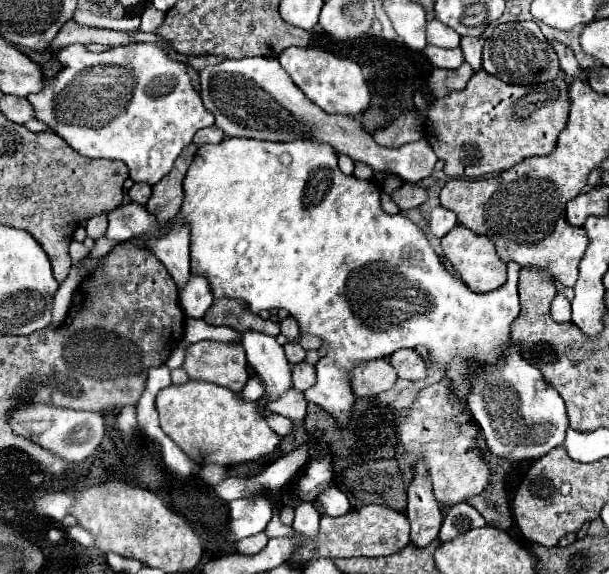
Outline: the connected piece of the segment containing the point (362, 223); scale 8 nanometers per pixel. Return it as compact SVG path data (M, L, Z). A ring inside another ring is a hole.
M225 137L221 143L217 145L203 145L197 149L191 167L185 175L183 181L183 191L185 191L185 199L183 205L177 213L177 217L169 223L171 227L179 227L177 219L187 219L187 223L191 223L191 271L199 271L199 275L207 275L209 283L205 277L197 277L191 275L187 287L181 291L179 301L181 307L185 311L187 317L203 317L205 311L211 307L213 303L213 295L215 299L221 297L229 297L229 299L237 299L249 305L251 313L261 313L261 311L271 311L271 309L287 309L291 313L291 317L299 323L303 333L309 335L317 335L321 339L327 341L327 355L323 359L319 359L317 367L317 383L305 391L305 399L309 403L319 405L321 409L325 409L331 417L335 417L339 427L345 427L351 421L353 415L353 405L355 405L355 395L351 395L351 383L347 383L347 375L351 375L351 367L355 367L355 363L361 361L369 361L369 359L379 359L379 357L389 357L391 353L395 353L397 349L409 347L429 347L429 359L433 365L445 369L445 377L451 381L451 399L457 401L459 405L463 405L461 409L469 409L467 407L467 395L471 393L471 375L475 373L477 367L487 367L491 363L499 363L499 359L503 359L503 351L507 351L507 343L509 343L509 327L511 321L519 315L519 295L517 295L517 277L519 277L519 265L517 263L509 263L507 265L507 281L503 287L491 291L491 293L483 293L477 295L473 293L463 281L455 279L439 261L437 253L433 251L433 247L429 245L425 233L413 223L409 221L405 215L397 213L397 215L389 215L381 209L379 203L379 189L377 185L373 185L371 181L357 181L353 175L345 175L339 171L337 167L337 151L333 151L329 145L325 143L305 143L305 141L291 141L291 143L271 143L271 141L257 141L257 139L243 139L243 137Z

